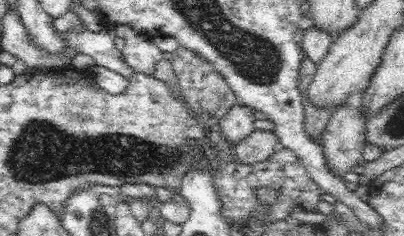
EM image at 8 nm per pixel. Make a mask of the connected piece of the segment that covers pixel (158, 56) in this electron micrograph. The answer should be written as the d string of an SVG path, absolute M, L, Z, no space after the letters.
M116 24L115 36L122 37L125 44L122 52L123 62L128 64L135 73L152 75L156 64L163 59L164 54L153 40L146 40L144 35L127 24Z

